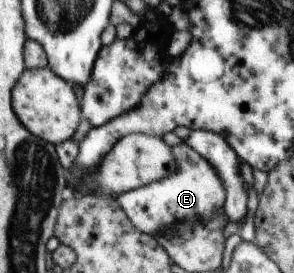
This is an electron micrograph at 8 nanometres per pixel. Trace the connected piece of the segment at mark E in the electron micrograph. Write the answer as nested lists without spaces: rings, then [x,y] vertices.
[[[184,143],[171,149],[176,161],[176,170],[173,170],[172,174],[116,198],[132,224],[141,233],[153,237],[178,223],[190,224],[196,223],[197,219],[212,219],[217,211],[223,212],[227,197],[222,179],[203,156]]]

